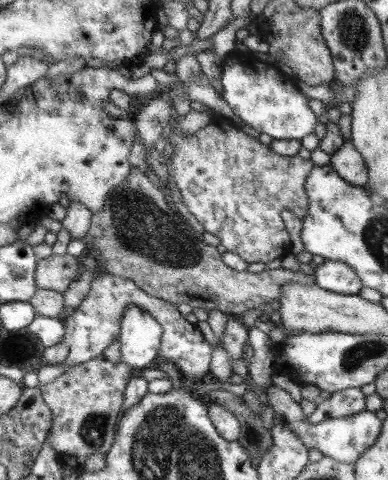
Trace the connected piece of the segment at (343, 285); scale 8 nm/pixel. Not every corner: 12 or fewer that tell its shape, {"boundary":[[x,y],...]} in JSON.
{"boundary":[[325,259],[314,272],[322,289],[358,295],[363,282],[351,266]]}

